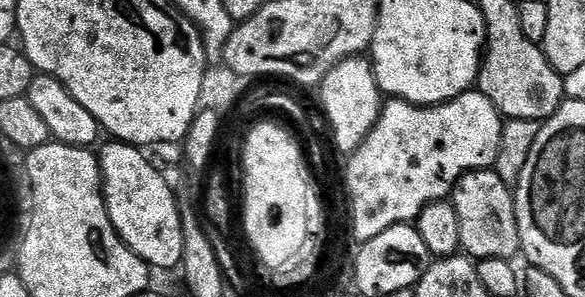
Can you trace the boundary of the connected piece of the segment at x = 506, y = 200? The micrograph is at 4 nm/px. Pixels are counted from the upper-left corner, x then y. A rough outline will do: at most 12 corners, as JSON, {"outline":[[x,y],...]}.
{"outline":[[494,168],[449,200],[476,262],[520,256],[515,195]]}

